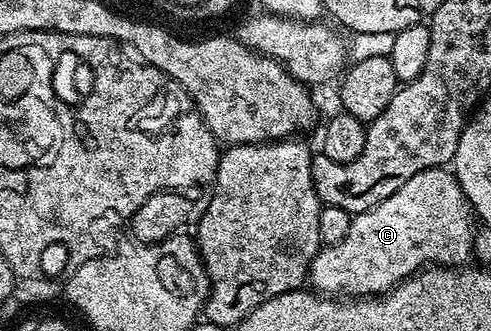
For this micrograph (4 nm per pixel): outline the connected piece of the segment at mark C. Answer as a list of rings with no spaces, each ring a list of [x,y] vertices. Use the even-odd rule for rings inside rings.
[[[440,168],[417,172],[413,180],[405,180],[393,196],[381,200],[373,208],[354,215],[349,224],[349,236],[332,246],[323,246],[311,261],[309,286],[323,296],[346,296],[348,299],[382,296],[395,289],[405,278],[418,274],[421,268],[434,264],[439,268],[459,268],[473,254],[473,211],[461,184],[450,169]]]

